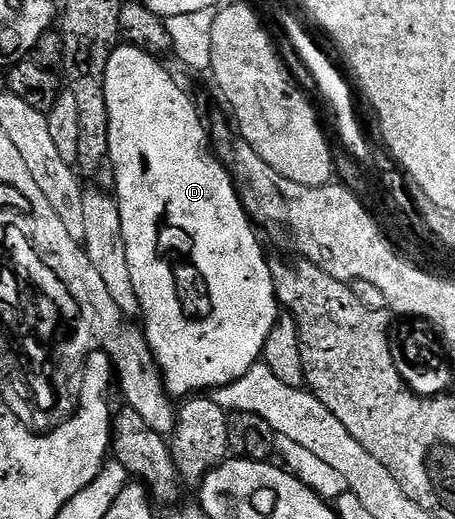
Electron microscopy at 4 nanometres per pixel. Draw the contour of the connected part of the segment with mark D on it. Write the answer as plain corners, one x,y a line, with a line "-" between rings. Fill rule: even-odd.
119,46
113,51
112,58
107,62
105,75
105,93
107,94
107,114
109,115
109,141
111,154
109,163
113,169
113,183
121,184
121,221
123,222
123,238
129,246
129,265
131,266
131,283
135,285
135,298
139,298
145,340
153,351
157,367
165,377
165,391
170,397
189,398
194,394
205,394
224,384
235,382
251,370
251,366
262,359
265,343
271,330
277,325
279,301
277,288
273,285
273,275
269,269
270,261
265,260
265,252
257,241
258,233
255,225
245,213
237,185
233,183
228,168
217,159
211,151
211,140
207,128
201,125
201,116
193,105
193,100
173,81
173,76
164,68
162,61
155,56
149,56
143,50
132,46

